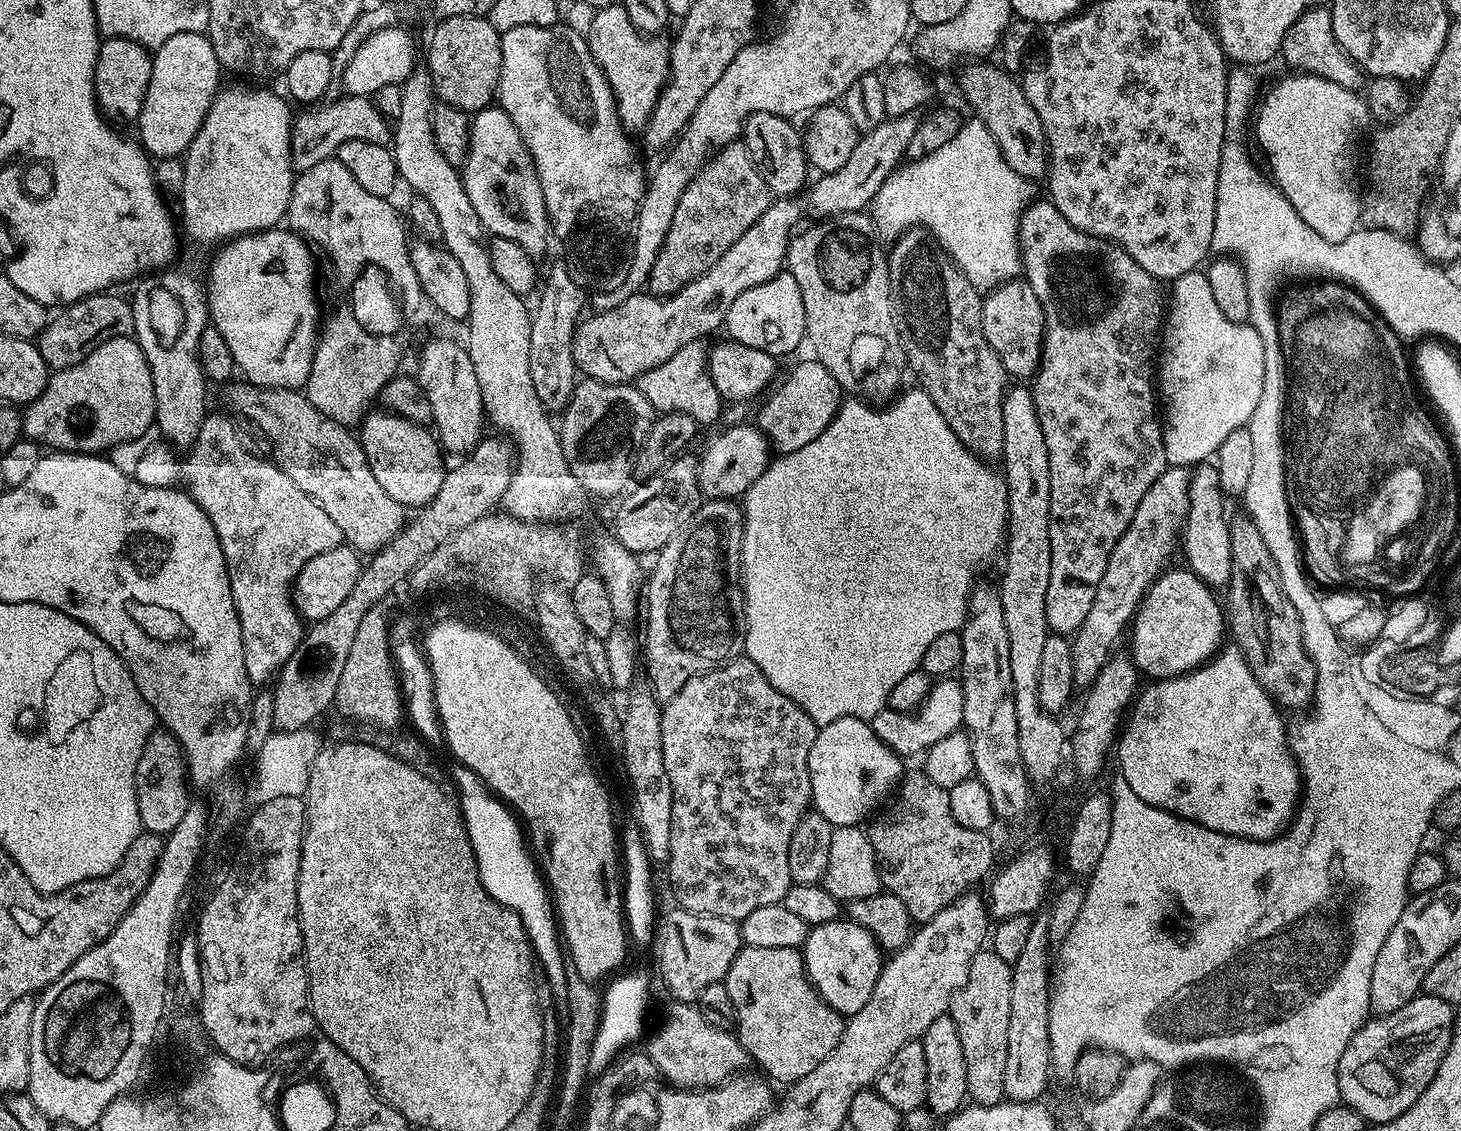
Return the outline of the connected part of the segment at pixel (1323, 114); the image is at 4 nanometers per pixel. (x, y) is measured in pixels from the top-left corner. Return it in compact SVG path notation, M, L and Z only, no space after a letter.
M1288 75L1292 76L1282 77L1268 93L1259 97L1254 112L1256 140L1268 159L1271 179L1294 210L1298 210L1302 221L1326 241L1337 244L1357 231L1359 220L1362 220L1362 192L1356 189L1356 143L1360 140L1360 131L1370 124L1365 97L1336 82L1326 82L1324 78Z

